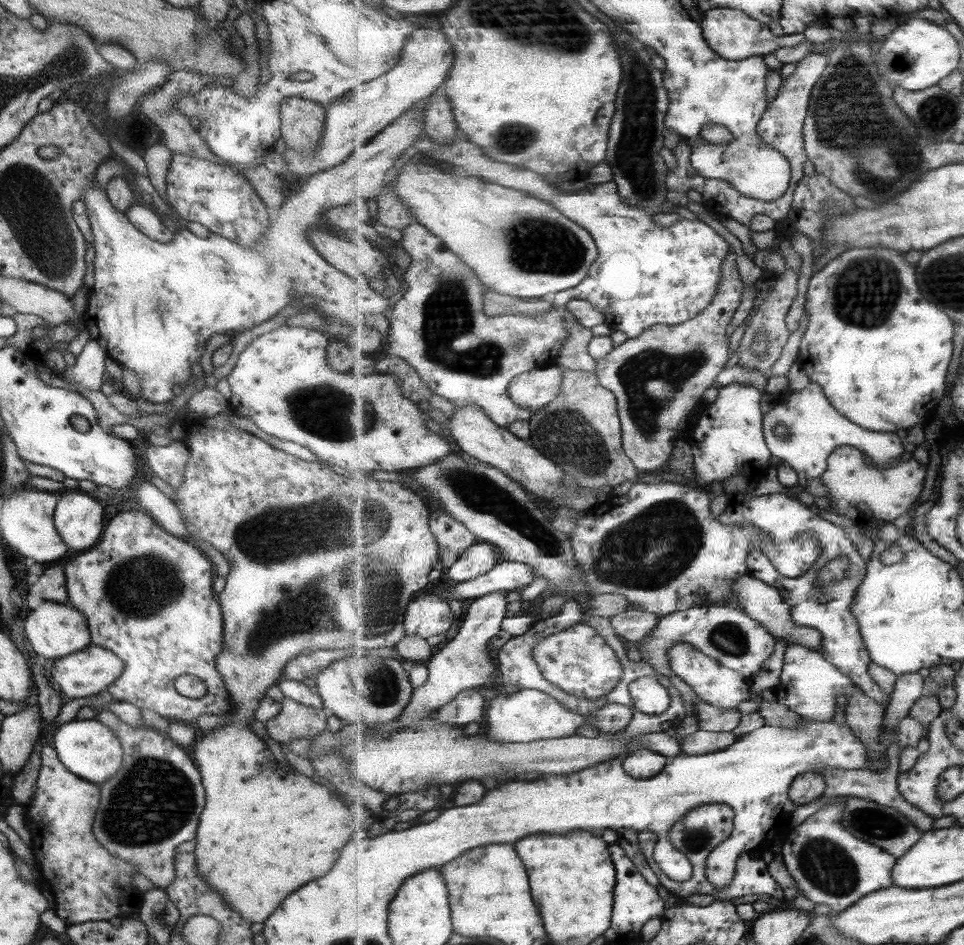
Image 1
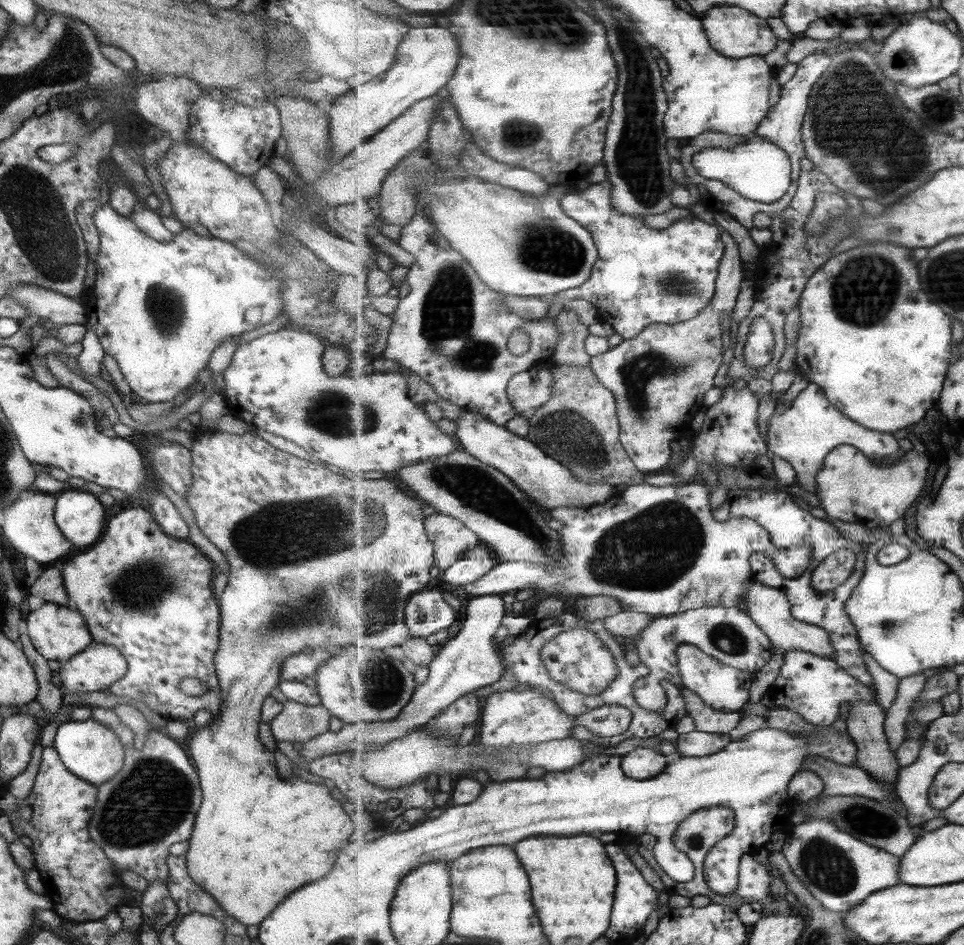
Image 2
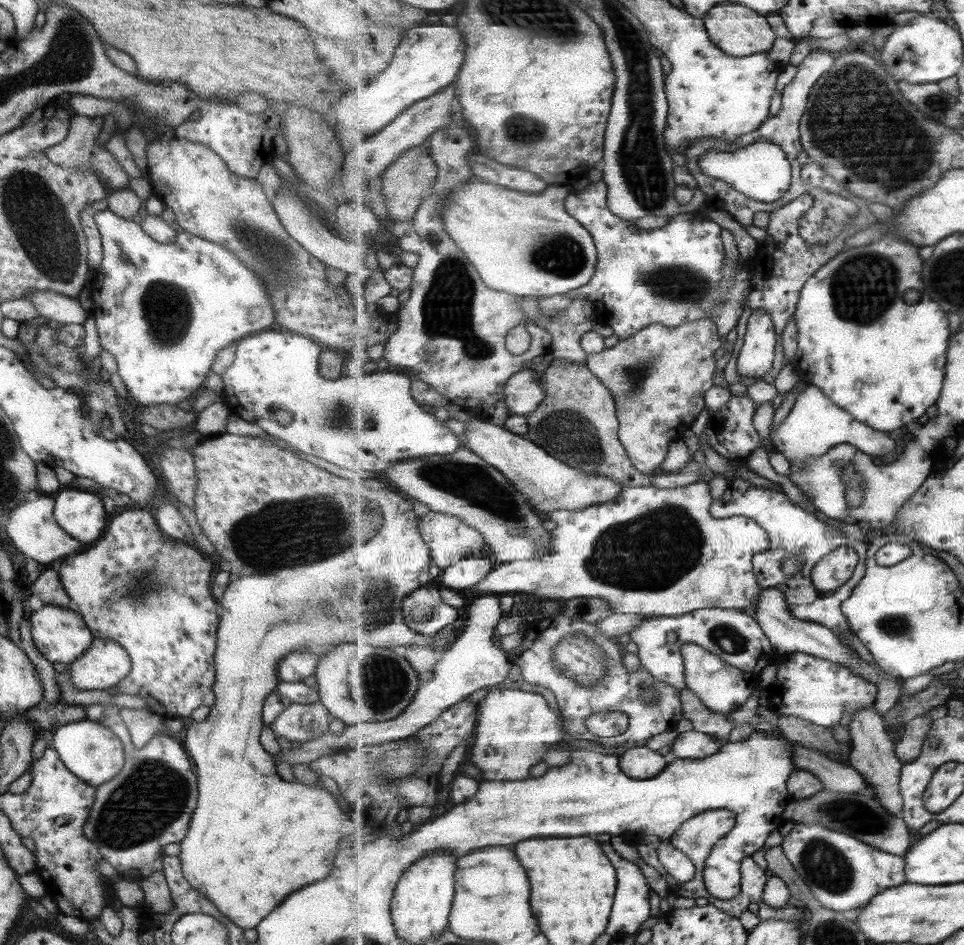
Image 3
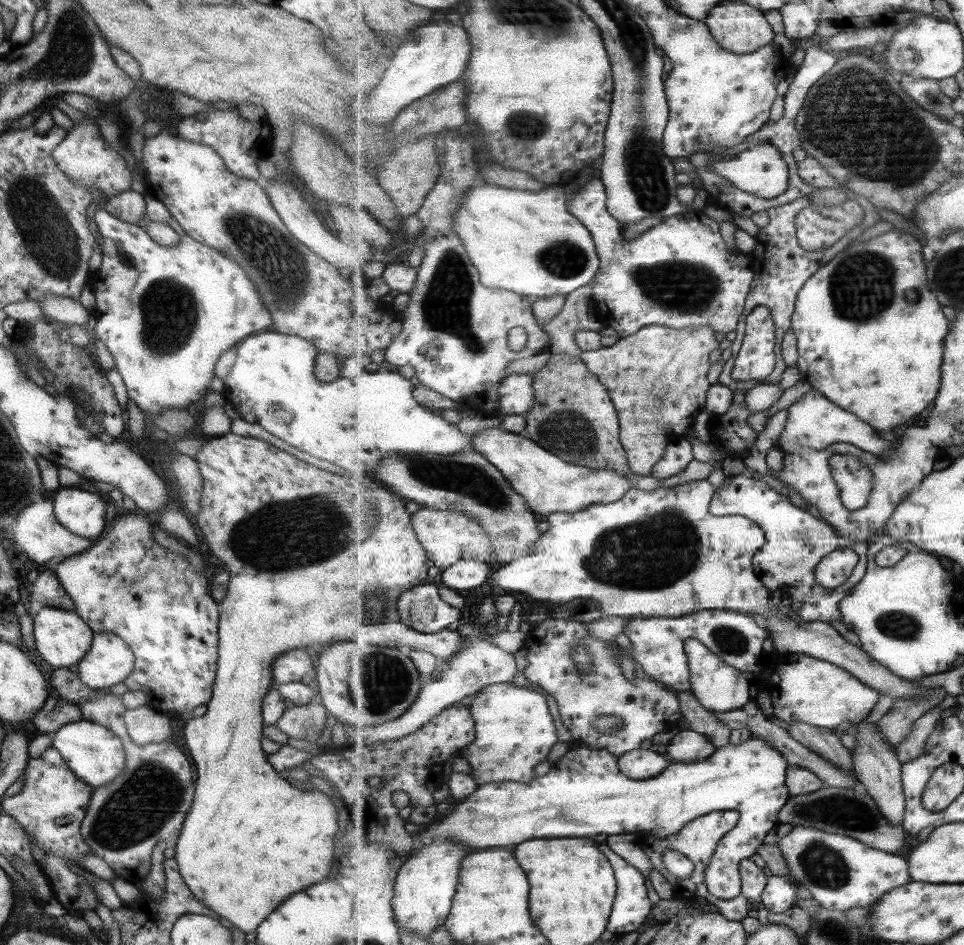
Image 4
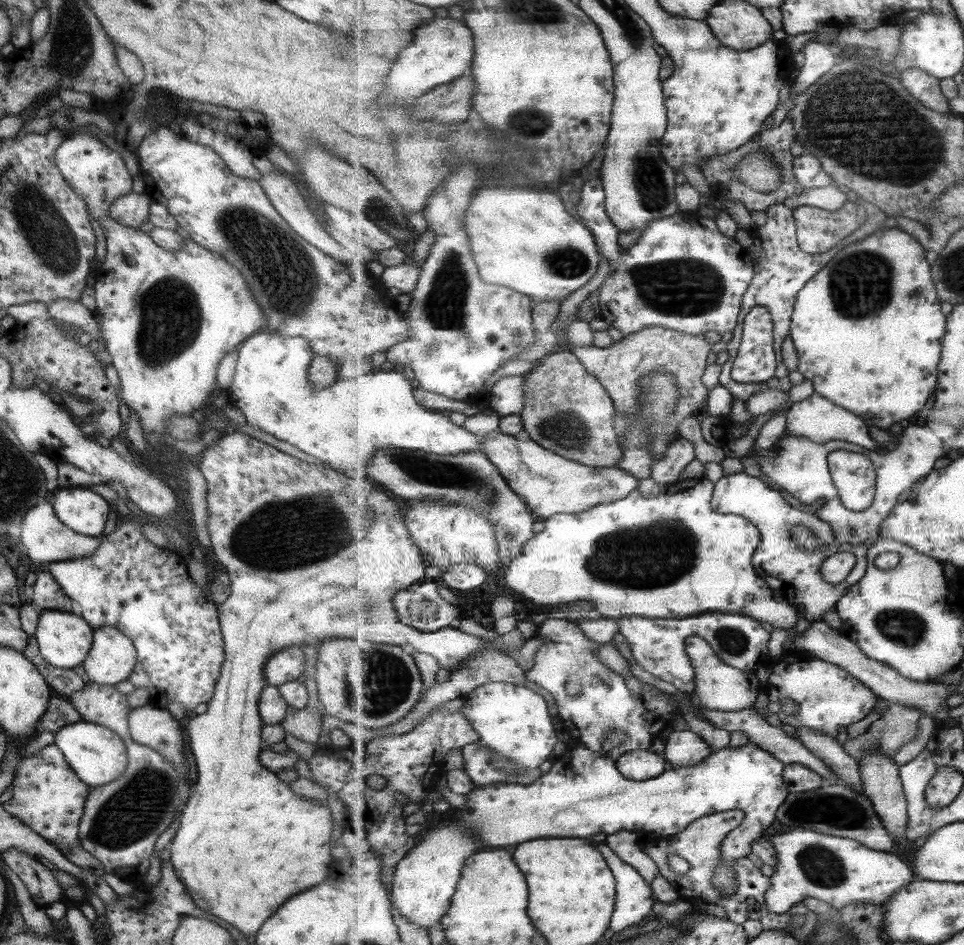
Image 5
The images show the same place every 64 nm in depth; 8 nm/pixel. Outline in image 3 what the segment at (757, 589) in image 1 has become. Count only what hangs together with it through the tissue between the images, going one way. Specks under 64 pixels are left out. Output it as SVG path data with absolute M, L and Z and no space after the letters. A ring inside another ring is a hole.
M772 588L763 589L761 595L759 595L759 601L757 601L757 608L755 610L759 624L761 624L765 634L767 634L771 644L775 646L779 654L790 655L796 652L812 654L819 658L839 662L873 684L877 685L881 681L883 670L877 664L867 662L863 656L859 656L847 644L843 644L843 640L831 628L827 628L823 624L817 624L817 622L805 622L799 620L797 617L793 617L790 606L780 590Z

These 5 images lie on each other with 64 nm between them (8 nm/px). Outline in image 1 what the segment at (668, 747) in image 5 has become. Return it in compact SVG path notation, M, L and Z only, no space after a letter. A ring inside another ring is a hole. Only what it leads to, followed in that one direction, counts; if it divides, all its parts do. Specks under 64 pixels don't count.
M701 728L679 738L684 754L689 756L707 755L729 749L739 739L733 731L713 732Z

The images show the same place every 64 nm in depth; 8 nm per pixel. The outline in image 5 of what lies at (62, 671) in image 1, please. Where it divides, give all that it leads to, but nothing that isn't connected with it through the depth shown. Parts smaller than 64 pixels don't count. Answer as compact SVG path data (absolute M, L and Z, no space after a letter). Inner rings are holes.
M101 626L92 629L92 645L82 664L87 682L117 684L133 671L135 661L133 642L117 628Z

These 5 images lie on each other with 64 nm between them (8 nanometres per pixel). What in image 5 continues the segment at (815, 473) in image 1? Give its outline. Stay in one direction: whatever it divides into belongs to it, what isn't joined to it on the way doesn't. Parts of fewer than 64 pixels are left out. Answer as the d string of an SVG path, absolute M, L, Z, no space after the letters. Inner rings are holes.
M814 391L810 397L793 404L787 411L787 428L795 436L809 438L815 444L825 444L831 440L845 440L845 442L857 444L863 448L869 448L869 450L877 450L879 444L871 438L869 426L863 422L860 416L855 416L855 414Z

